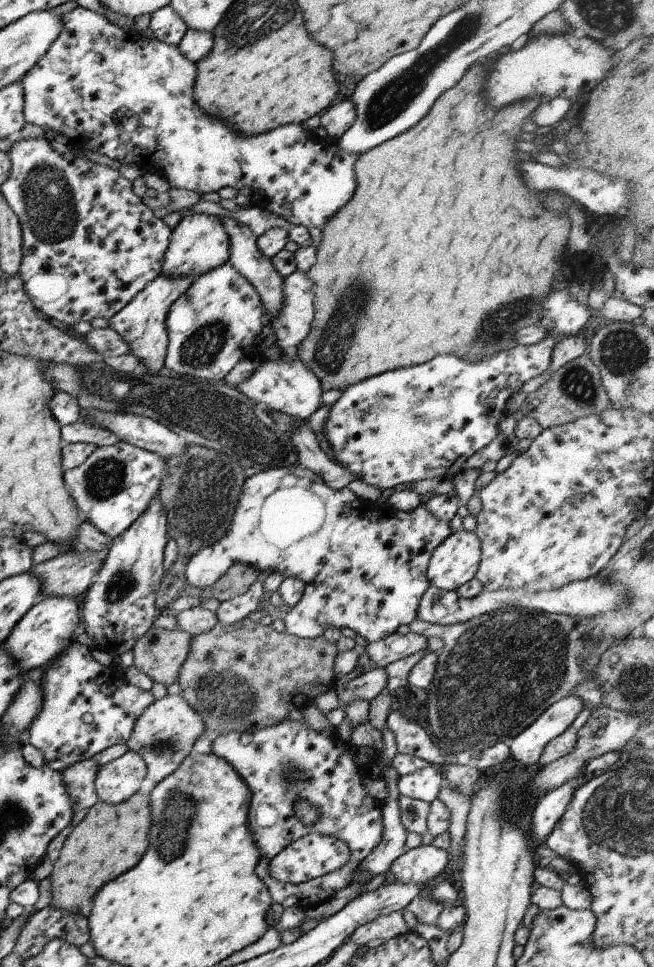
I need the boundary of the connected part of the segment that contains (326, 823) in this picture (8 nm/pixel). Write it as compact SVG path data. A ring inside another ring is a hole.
M289 719L281 723L259 729L258 731L238 733L235 731L218 735L212 741L212 753L223 759L233 767L233 770L242 778L250 792L250 803L246 814L247 828L252 836L253 842L258 847L259 861L254 868L254 873L264 884L272 901L281 904L282 908L296 906L302 911L311 909L327 900L336 890L343 888L352 877L352 872L358 868L358 864L371 852L371 849L379 842L382 831L380 806L381 802L371 797L361 786L360 776L363 775L368 766L357 767L353 755L356 753L356 746L344 742L331 728L325 733L316 733L314 730L301 726L303 722L294 722ZM306 800L317 810L319 818L312 825L304 825L294 815L292 802ZM309 833L317 833L344 842L348 846L349 856L347 862L337 870L332 870L326 875L311 878L299 884L290 882L279 882L269 876L267 865L269 860L280 850L287 847L291 842L296 841Z

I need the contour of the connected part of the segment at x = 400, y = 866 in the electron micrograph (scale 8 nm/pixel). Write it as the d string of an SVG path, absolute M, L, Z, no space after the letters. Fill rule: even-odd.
M418 845L406 849L388 868L390 877L402 883L423 883L429 886L431 880L445 874L448 863L447 851L430 845Z

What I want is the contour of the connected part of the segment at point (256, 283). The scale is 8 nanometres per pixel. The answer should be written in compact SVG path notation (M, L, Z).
M217 217L223 224L223 230L228 238L229 258L227 262L247 279L247 282L255 289L259 295L262 310L267 315L274 315L280 307L282 301L282 277L273 269L270 259L265 258L257 250L256 236L240 222L229 217Z

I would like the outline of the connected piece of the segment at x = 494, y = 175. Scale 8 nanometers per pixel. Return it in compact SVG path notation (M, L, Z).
M483 66L467 70L467 74L451 88L439 95L439 100L431 110L419 119L409 130L387 139L385 142L366 150L356 157L354 177L356 185L351 198L331 215L319 230L320 238L314 242L314 263L304 272L311 281L314 313L307 336L296 346L297 358L309 368L325 389L342 391L344 388L385 371L420 365L437 355L453 355L464 361L480 361L504 351L511 346L513 334L519 328L538 324L542 317L541 302L552 291L553 279L561 270L561 264L567 255L567 237L570 223L565 218L555 218L545 212L535 198L535 192L527 190L519 180L513 158L513 138L519 134L519 126L537 106L537 100L523 100L511 108L493 110L483 98Z

